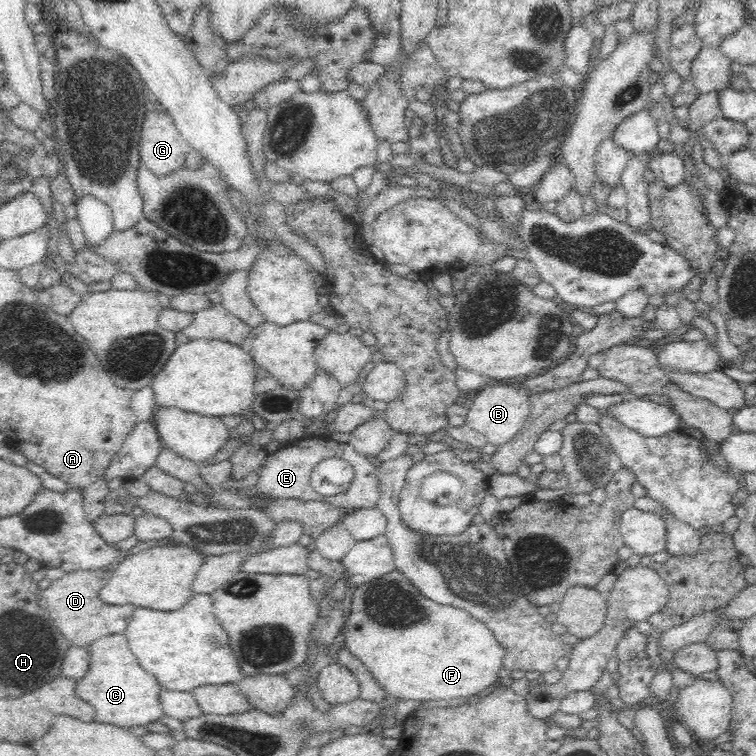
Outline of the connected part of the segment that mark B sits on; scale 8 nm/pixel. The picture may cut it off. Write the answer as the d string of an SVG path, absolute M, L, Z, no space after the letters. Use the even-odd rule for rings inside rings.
M496 383L484 386L477 391L465 393L468 407L467 424L486 437L486 442L502 446L522 428L530 414L530 395L524 388L512 387L510 383Z

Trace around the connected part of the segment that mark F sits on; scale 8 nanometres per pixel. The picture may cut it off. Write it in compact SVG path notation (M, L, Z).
M396 570L385 574L384 576L374 579L372 582L356 587L350 608L348 620L343 623L343 645L346 650L352 652L358 661L362 661L366 669L372 674L376 683L384 689L387 696L398 698L399 700L459 700L460 698L468 698L475 695L483 695L490 692L498 685L498 672L504 668L504 656L506 651L502 649L500 643L496 640L494 633L481 621L472 618L466 610L458 610L454 606L442 605L428 600L425 596L419 593L419 590L401 573Z

